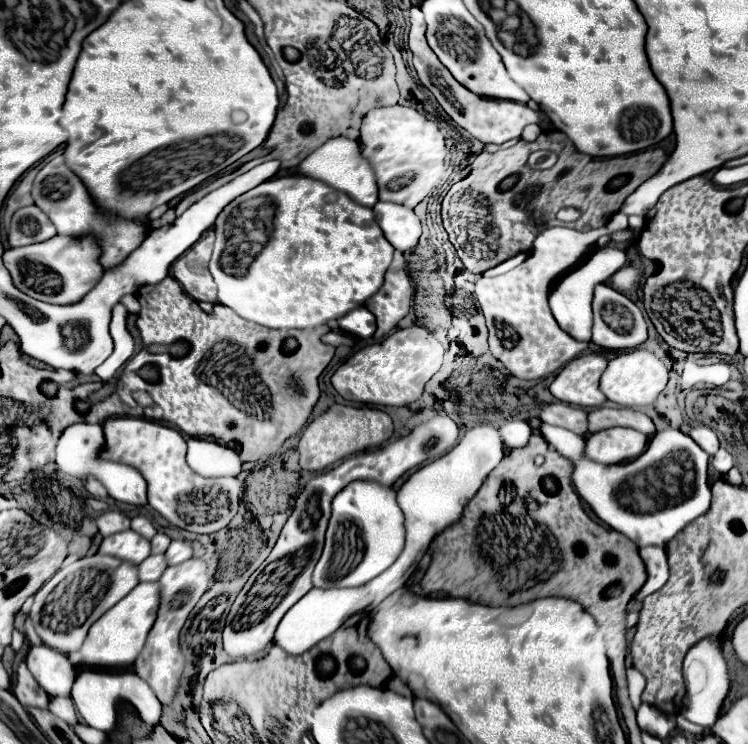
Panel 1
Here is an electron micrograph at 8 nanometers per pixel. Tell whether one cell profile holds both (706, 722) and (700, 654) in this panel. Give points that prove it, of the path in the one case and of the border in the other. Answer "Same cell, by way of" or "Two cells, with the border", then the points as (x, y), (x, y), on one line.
Same cell, by way of (711, 678)

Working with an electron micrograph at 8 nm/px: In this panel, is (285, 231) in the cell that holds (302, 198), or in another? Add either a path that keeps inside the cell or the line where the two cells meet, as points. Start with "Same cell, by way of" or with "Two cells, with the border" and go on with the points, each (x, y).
Same cell, by way of (281, 230)

